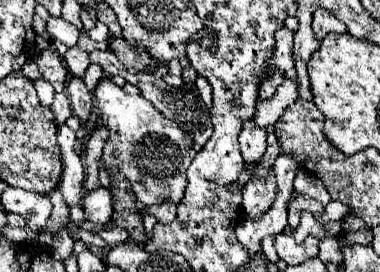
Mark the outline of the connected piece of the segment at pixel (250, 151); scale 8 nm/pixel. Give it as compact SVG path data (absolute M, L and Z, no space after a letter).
M246 121L240 131L240 153L244 163L260 163L268 143L266 143L266 129L256 127L252 121Z

